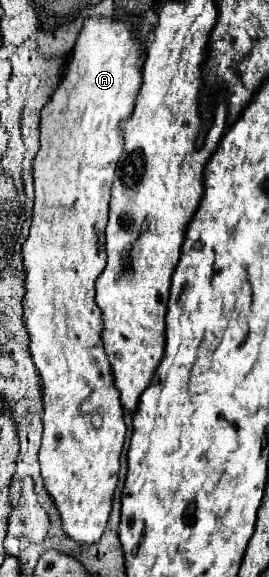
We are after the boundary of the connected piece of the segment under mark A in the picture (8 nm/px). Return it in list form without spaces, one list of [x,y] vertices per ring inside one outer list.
[[[85,19],[85,25],[79,33],[79,39],[73,47],[71,53],[71,61],[67,65],[67,73],[59,85],[59,89],[51,95],[51,101],[43,107],[41,111],[41,149],[37,151],[35,159],[33,159],[33,183],[35,183],[35,207],[33,207],[33,221],[31,221],[31,231],[29,237],[23,245],[23,267],[25,267],[25,299],[23,299],[23,307],[25,307],[25,327],[29,333],[29,351],[33,357],[33,363],[41,375],[41,383],[43,383],[43,441],[41,441],[41,449],[39,449],[39,463],[41,463],[41,475],[43,475],[43,485],[45,491],[51,495],[59,515],[61,515],[61,523],[63,523],[63,531],[67,537],[71,537],[73,541],[77,541],[79,545],[93,545],[101,539],[103,529],[107,525],[109,519],[109,511],[111,511],[111,501],[113,501],[113,491],[117,485],[117,473],[119,473],[119,457],[123,451],[123,441],[125,441],[125,421],[123,421],[123,407],[119,403],[119,391],[113,385],[113,373],[109,367],[109,359],[105,355],[103,349],[103,341],[101,341],[101,333],[103,333],[103,313],[95,303],[95,281],[99,279],[99,275],[105,269],[105,227],[107,227],[107,215],[109,215],[109,199],[111,199],[111,185],[115,179],[115,169],[117,163],[123,155],[123,131],[121,123],[125,119],[131,117],[133,107],[135,107],[135,99],[141,87],[141,69],[139,69],[139,39],[135,37],[135,31],[131,29],[129,23],[123,21],[107,21],[107,19]]]

